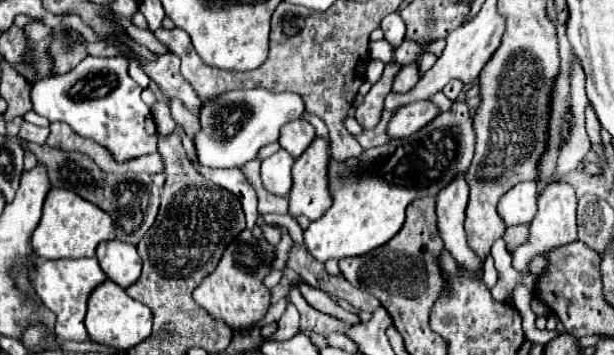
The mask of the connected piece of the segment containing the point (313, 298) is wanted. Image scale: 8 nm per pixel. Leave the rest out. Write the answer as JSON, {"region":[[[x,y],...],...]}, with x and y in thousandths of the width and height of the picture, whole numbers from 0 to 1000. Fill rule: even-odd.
{"region":[[[487,797],[484,808],[487,808],[490,831],[497,837],[497,848],[503,848],[503,859],[513,865],[516,876],[533,882],[533,887],[539,887],[539,893],[546,893],[546,899],[565,904],[568,915],[585,915],[585,910],[588,910],[588,899],[585,899],[578,882],[568,882],[568,876],[562,876],[559,865],[552,865],[552,854],[542,848],[542,842],[536,837],[536,825],[523,820],[523,814],[516,814],[516,808],[507,808],[507,803],[500,803],[500,797]]]}

